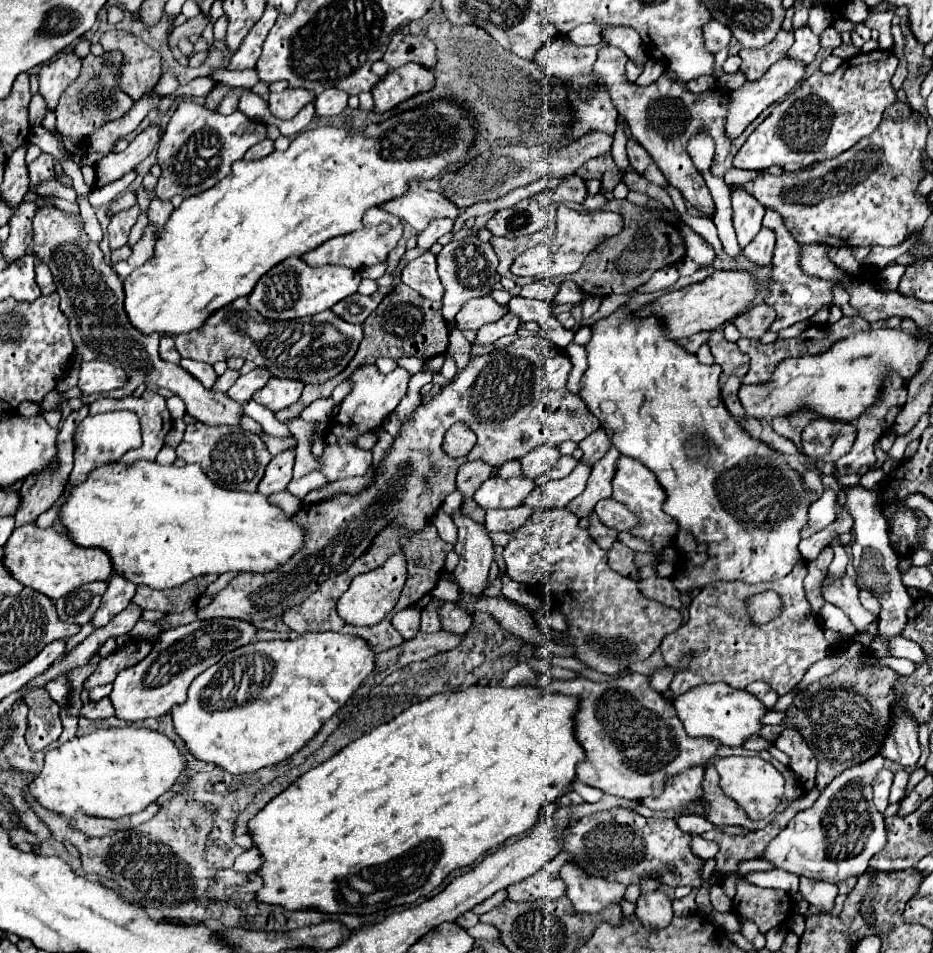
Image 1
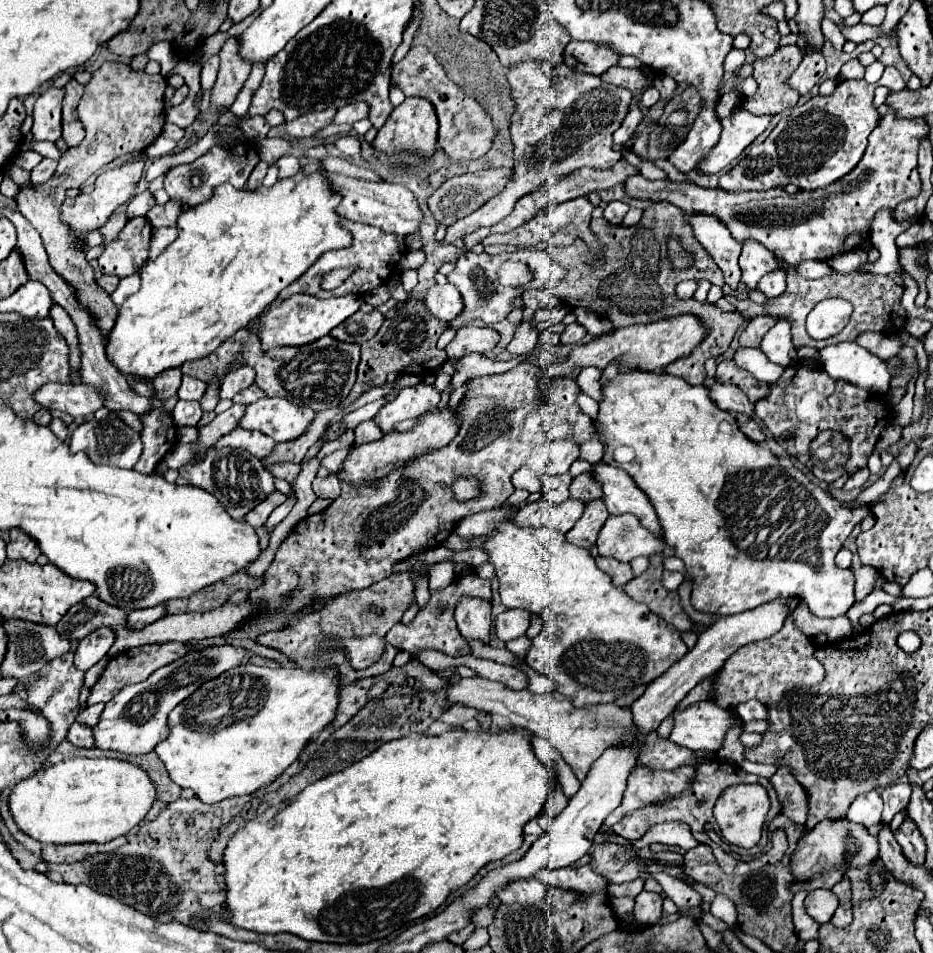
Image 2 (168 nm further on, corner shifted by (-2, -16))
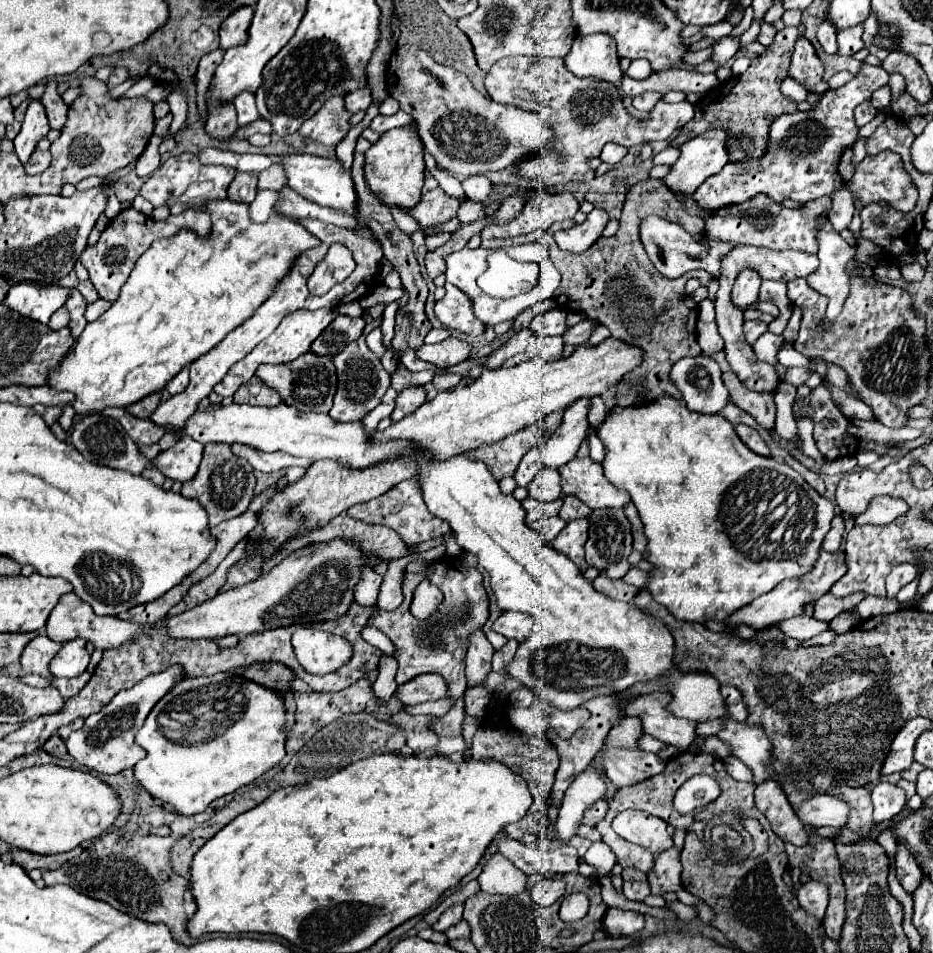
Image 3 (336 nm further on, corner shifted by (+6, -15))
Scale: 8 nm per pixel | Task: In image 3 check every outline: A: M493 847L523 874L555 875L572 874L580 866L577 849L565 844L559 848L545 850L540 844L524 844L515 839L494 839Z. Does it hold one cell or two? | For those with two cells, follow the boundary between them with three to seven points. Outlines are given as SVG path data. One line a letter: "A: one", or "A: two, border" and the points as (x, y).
A: one

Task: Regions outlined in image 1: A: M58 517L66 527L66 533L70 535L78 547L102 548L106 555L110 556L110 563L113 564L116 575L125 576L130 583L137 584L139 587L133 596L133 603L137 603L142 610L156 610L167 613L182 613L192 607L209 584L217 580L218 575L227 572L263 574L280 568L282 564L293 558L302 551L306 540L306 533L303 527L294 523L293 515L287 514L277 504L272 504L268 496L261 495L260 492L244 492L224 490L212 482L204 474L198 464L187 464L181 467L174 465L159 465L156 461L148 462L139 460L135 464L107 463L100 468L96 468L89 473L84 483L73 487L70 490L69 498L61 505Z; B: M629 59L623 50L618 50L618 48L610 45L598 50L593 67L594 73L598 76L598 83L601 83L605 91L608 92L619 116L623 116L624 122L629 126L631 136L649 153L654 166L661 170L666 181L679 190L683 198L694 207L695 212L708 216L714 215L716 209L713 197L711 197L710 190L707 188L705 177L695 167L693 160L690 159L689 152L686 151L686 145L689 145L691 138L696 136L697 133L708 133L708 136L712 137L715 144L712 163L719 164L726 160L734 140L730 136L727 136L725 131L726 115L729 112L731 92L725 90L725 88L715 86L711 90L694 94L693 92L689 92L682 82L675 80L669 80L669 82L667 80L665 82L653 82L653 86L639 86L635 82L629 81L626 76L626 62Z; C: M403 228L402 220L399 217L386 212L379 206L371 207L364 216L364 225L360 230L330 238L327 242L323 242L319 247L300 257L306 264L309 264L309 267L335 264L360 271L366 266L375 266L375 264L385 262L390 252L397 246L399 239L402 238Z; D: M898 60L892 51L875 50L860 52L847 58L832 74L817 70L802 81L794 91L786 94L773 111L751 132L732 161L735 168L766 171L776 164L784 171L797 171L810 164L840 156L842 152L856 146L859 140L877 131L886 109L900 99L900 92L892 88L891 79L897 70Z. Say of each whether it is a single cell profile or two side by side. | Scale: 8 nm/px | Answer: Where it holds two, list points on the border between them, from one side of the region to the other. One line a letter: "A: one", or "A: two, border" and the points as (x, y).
A: two, border (217, 575), (198, 575), (178, 586), (163, 589), (147, 586), (144, 583), (138, 585)
B: one
C: one
D: one

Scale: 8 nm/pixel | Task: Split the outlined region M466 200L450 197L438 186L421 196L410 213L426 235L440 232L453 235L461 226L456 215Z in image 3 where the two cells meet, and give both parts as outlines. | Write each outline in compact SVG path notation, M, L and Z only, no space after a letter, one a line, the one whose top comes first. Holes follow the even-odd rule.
M438 186L421 196L419 203L410 213L424 230L426 226L442 224L453 219L466 200L450 197Z
M454 217L453 219L450 219L449 221L446 221L445 223L442 224L436 224L434 226L426 226L424 228L424 233L426 235L431 235L434 233L440 233L440 232L447 232L453 235L453 233L459 229L459 226L461 226L461 223L459 221L458 217Z

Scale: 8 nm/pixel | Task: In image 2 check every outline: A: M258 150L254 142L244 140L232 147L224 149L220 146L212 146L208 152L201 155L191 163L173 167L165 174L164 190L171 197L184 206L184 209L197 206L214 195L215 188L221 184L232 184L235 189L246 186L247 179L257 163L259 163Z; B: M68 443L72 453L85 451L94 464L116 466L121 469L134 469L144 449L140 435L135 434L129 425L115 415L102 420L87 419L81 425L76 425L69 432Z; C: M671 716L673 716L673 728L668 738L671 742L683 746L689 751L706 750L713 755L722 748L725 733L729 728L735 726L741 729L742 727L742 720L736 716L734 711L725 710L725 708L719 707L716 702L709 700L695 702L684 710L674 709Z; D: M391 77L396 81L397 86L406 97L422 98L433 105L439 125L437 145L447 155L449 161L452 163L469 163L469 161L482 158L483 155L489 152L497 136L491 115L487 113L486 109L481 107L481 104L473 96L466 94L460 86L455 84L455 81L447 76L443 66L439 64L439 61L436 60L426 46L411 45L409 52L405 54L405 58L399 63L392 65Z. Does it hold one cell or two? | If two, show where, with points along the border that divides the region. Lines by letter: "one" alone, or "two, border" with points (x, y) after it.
A: one
B: one
C: one
D: one

